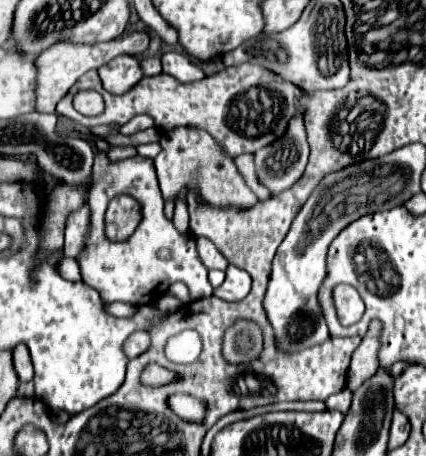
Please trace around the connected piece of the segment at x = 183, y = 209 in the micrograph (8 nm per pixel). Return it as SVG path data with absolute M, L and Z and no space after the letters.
M177 200L175 202L175 216L173 216L173 224L181 234L189 234L189 214L187 214L187 204Z

